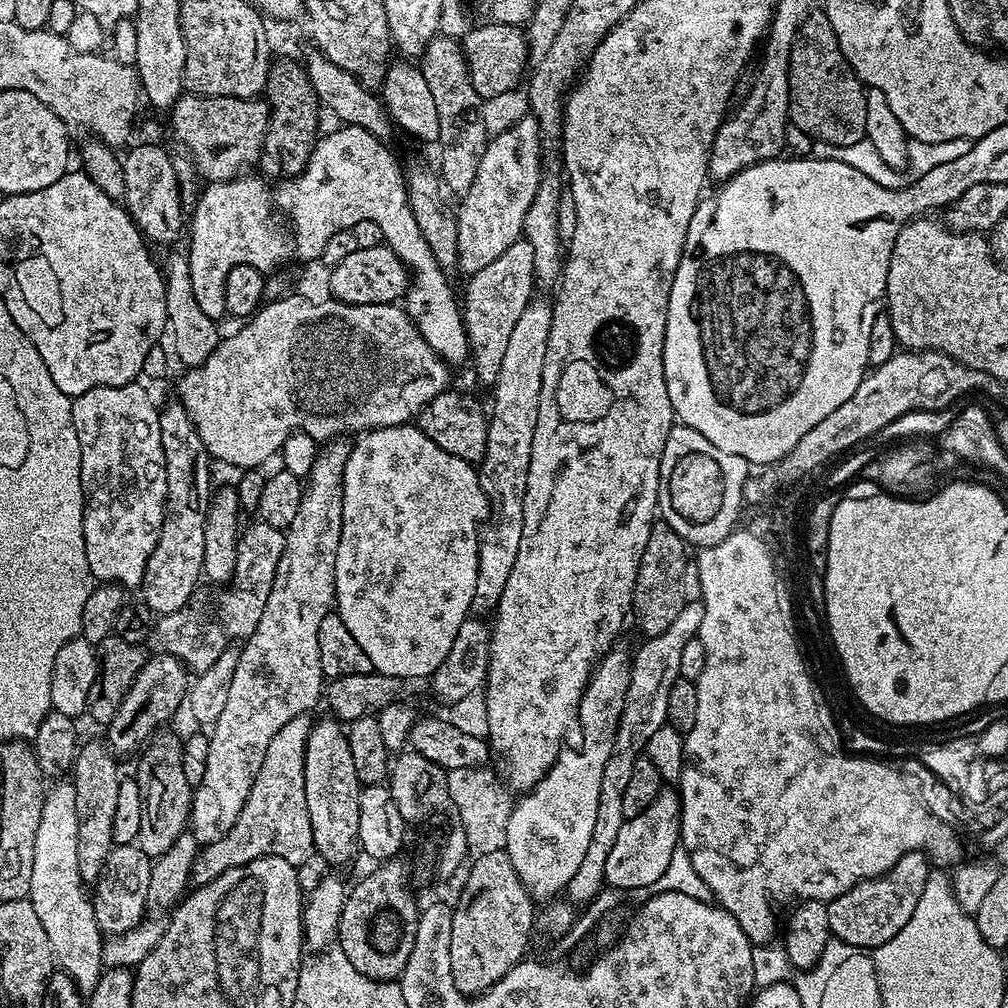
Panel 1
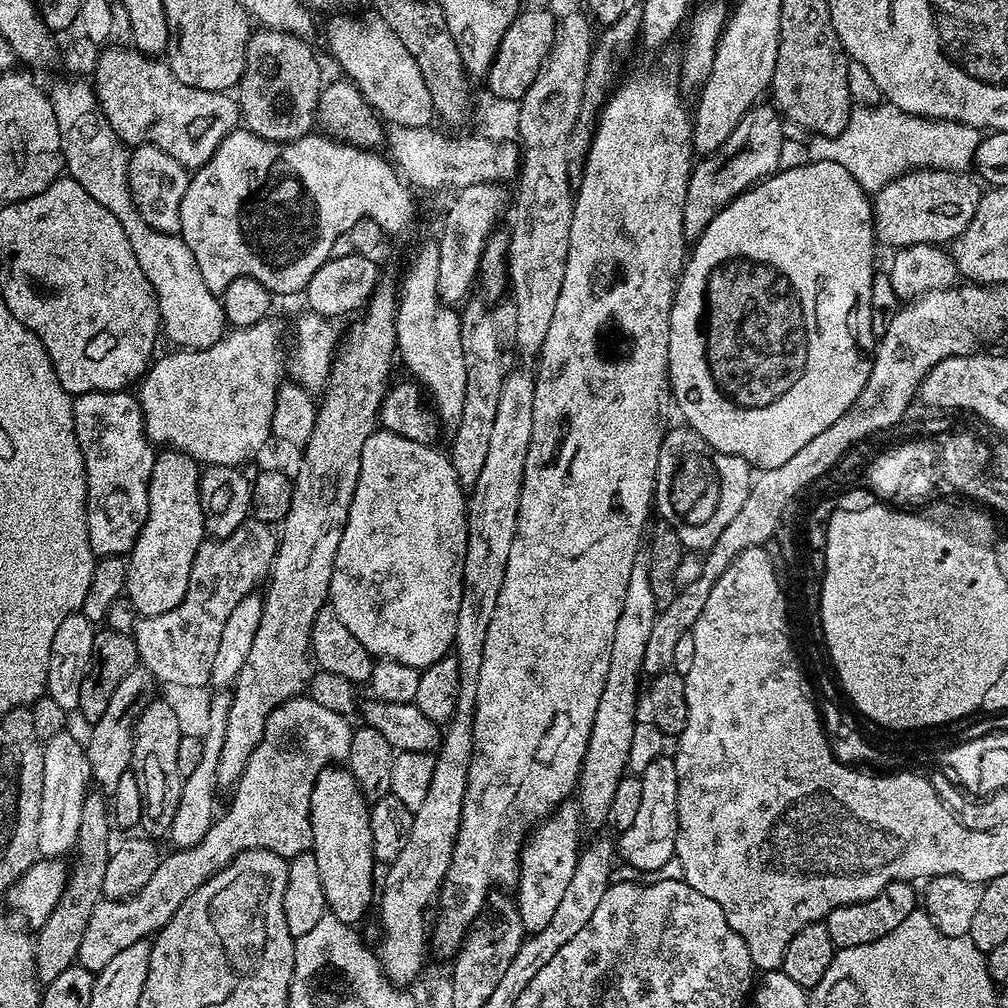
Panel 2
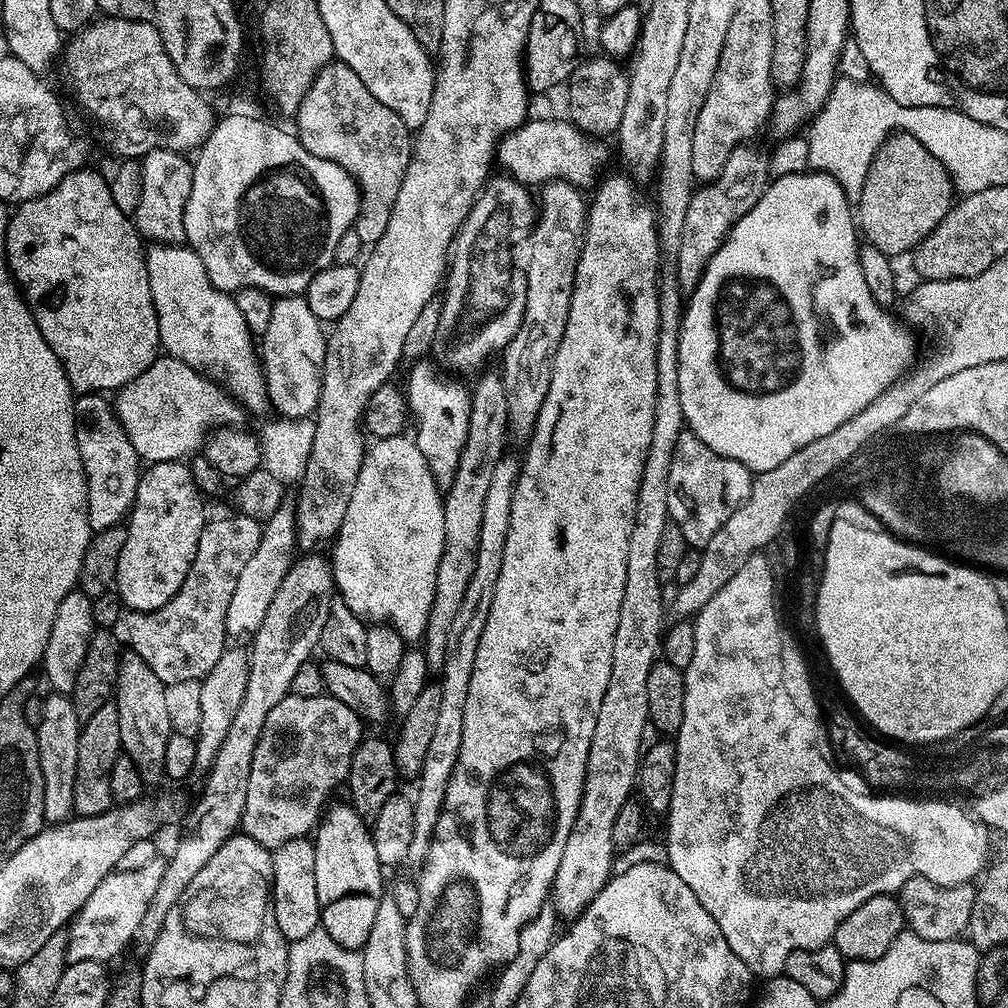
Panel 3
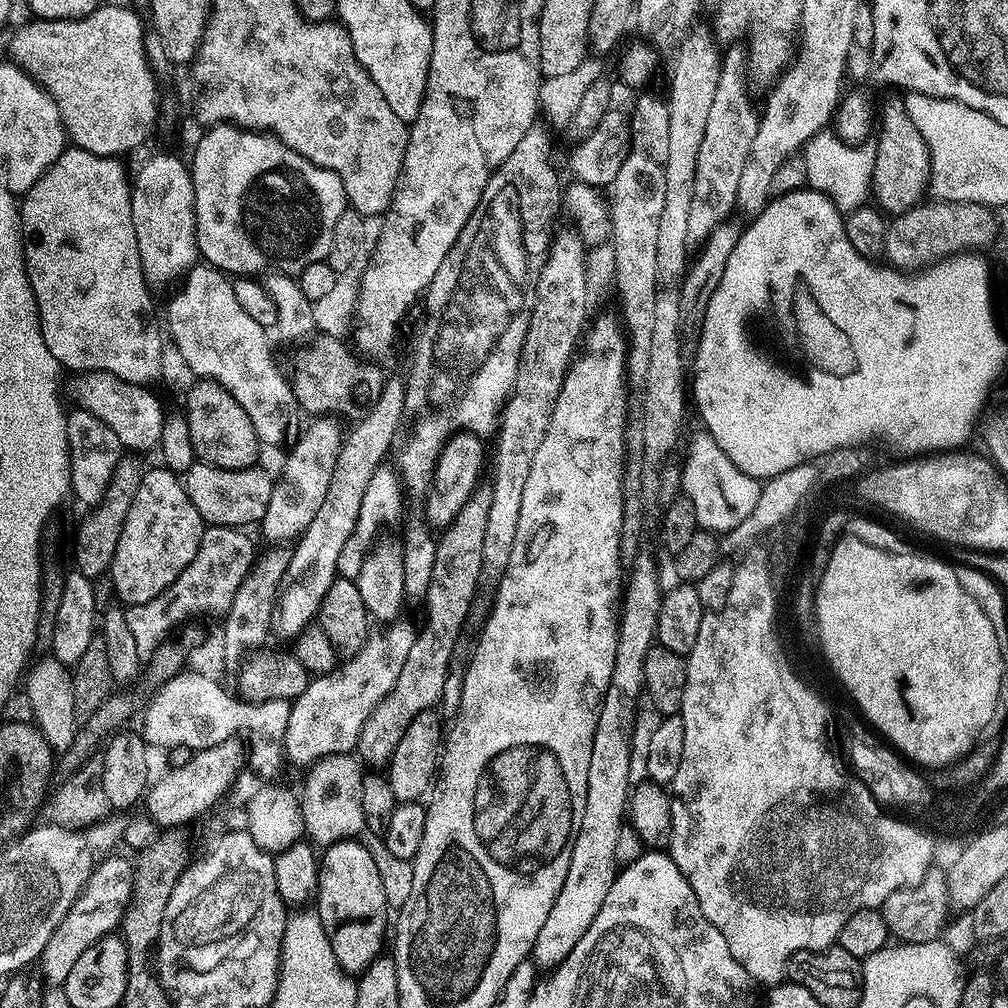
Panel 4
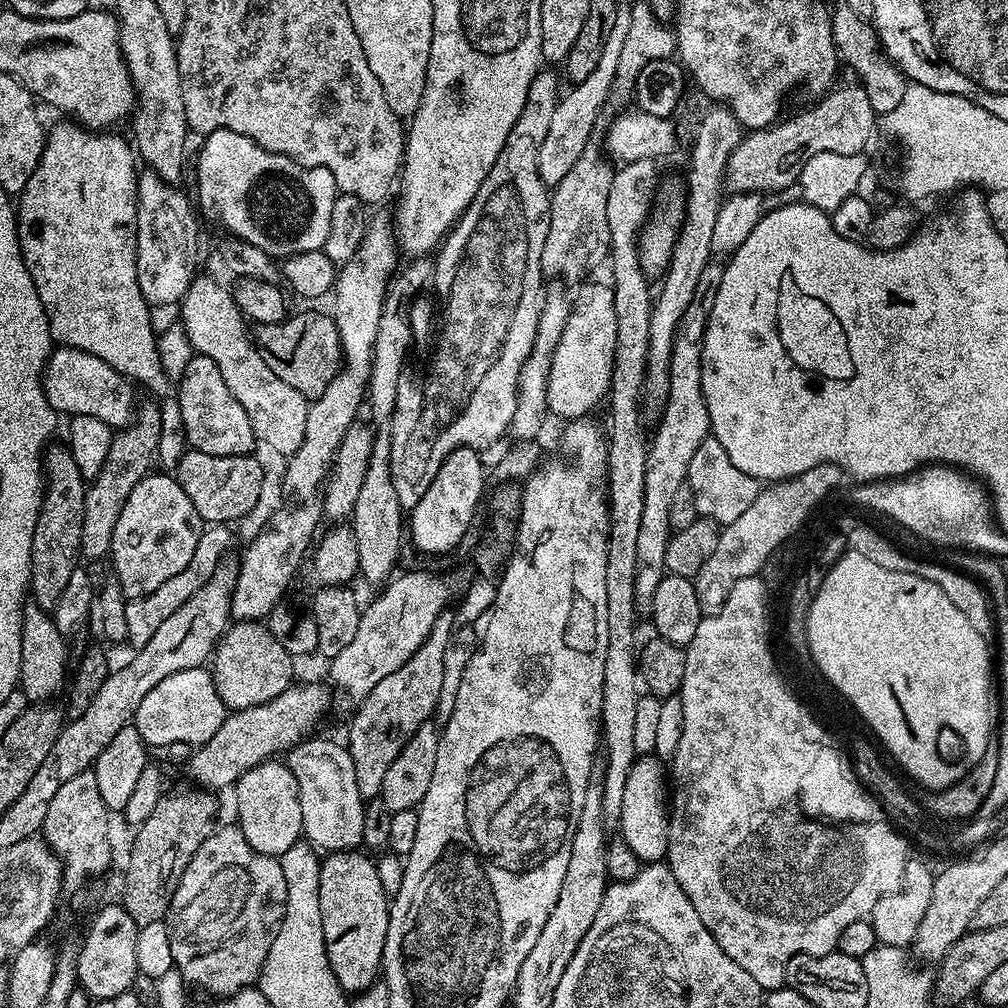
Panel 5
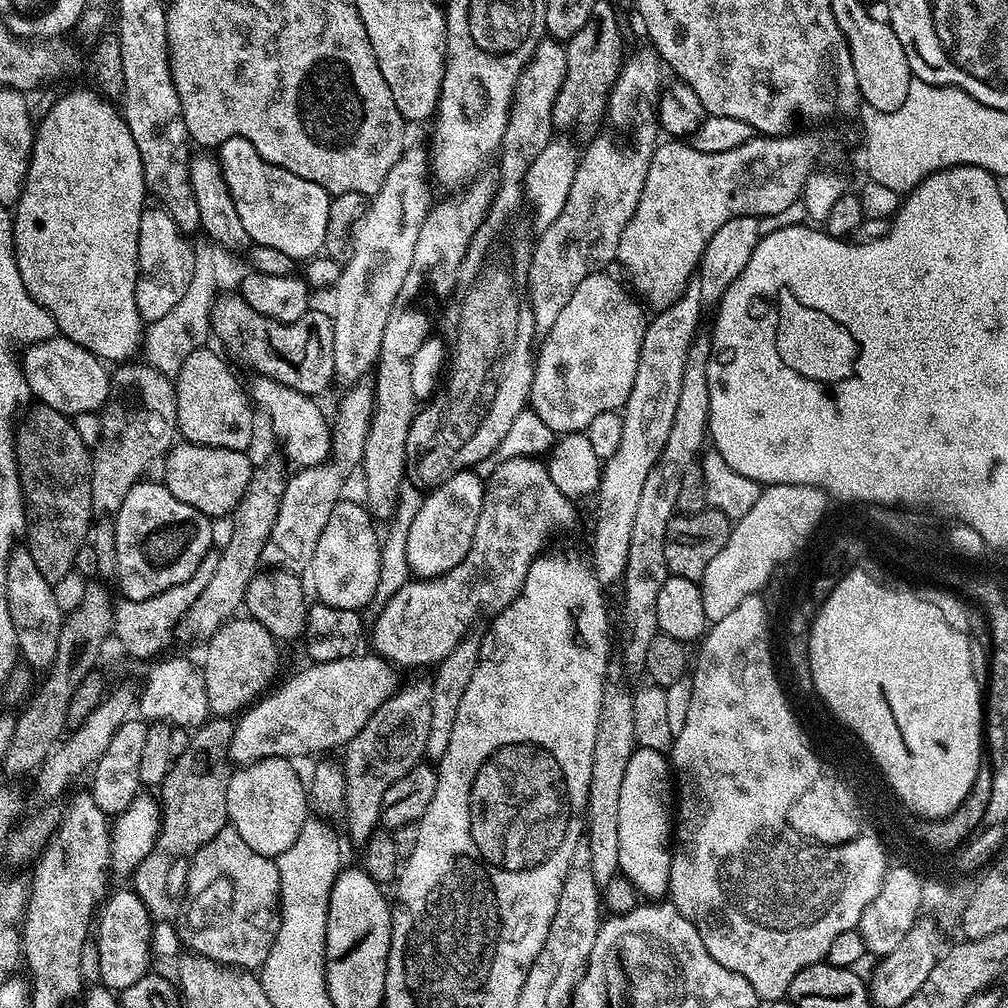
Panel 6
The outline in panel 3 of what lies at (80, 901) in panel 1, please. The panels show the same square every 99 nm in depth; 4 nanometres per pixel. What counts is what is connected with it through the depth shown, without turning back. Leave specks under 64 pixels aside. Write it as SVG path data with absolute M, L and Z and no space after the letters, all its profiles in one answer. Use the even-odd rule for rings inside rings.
M48 694L43 701L35 730L44 779L44 818L49 825L62 824L73 815L74 774L78 770L78 738L82 722L67 695Z

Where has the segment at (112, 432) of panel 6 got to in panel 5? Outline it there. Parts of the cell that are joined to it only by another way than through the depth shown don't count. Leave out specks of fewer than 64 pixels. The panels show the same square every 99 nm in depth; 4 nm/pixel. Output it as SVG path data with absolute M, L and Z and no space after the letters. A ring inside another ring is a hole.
M149 403L141 408L139 405L135 409L132 423L113 435L102 470L87 485L80 548L80 555L85 561L103 561L111 553L114 526L118 526L118 514L122 514L122 506L126 506L130 490L134 490L134 486L138 486L138 482L142 482L142 478L149 475L151 468L148 467L157 459L159 410L155 403Z

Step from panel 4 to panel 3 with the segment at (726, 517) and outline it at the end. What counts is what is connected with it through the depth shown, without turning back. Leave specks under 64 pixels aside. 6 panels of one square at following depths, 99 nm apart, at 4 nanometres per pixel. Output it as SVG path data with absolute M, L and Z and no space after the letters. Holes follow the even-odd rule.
M687 430L680 433L674 446L670 472L666 478L666 506L668 519L681 530L685 542L702 550L718 530L746 502L752 489L754 473L742 462L726 458L721 452L710 450L706 442Z

